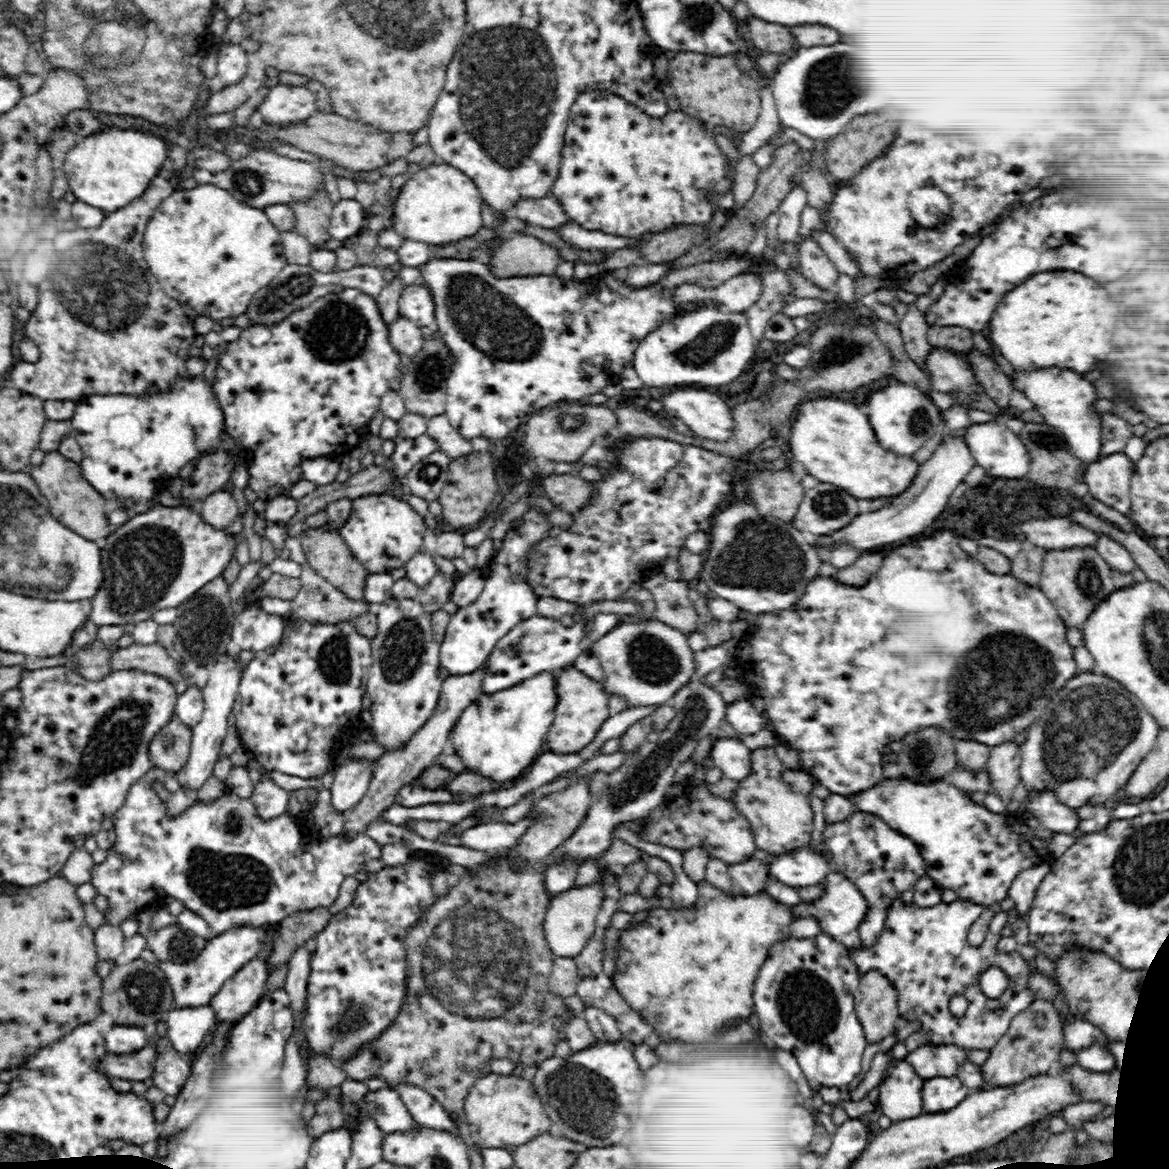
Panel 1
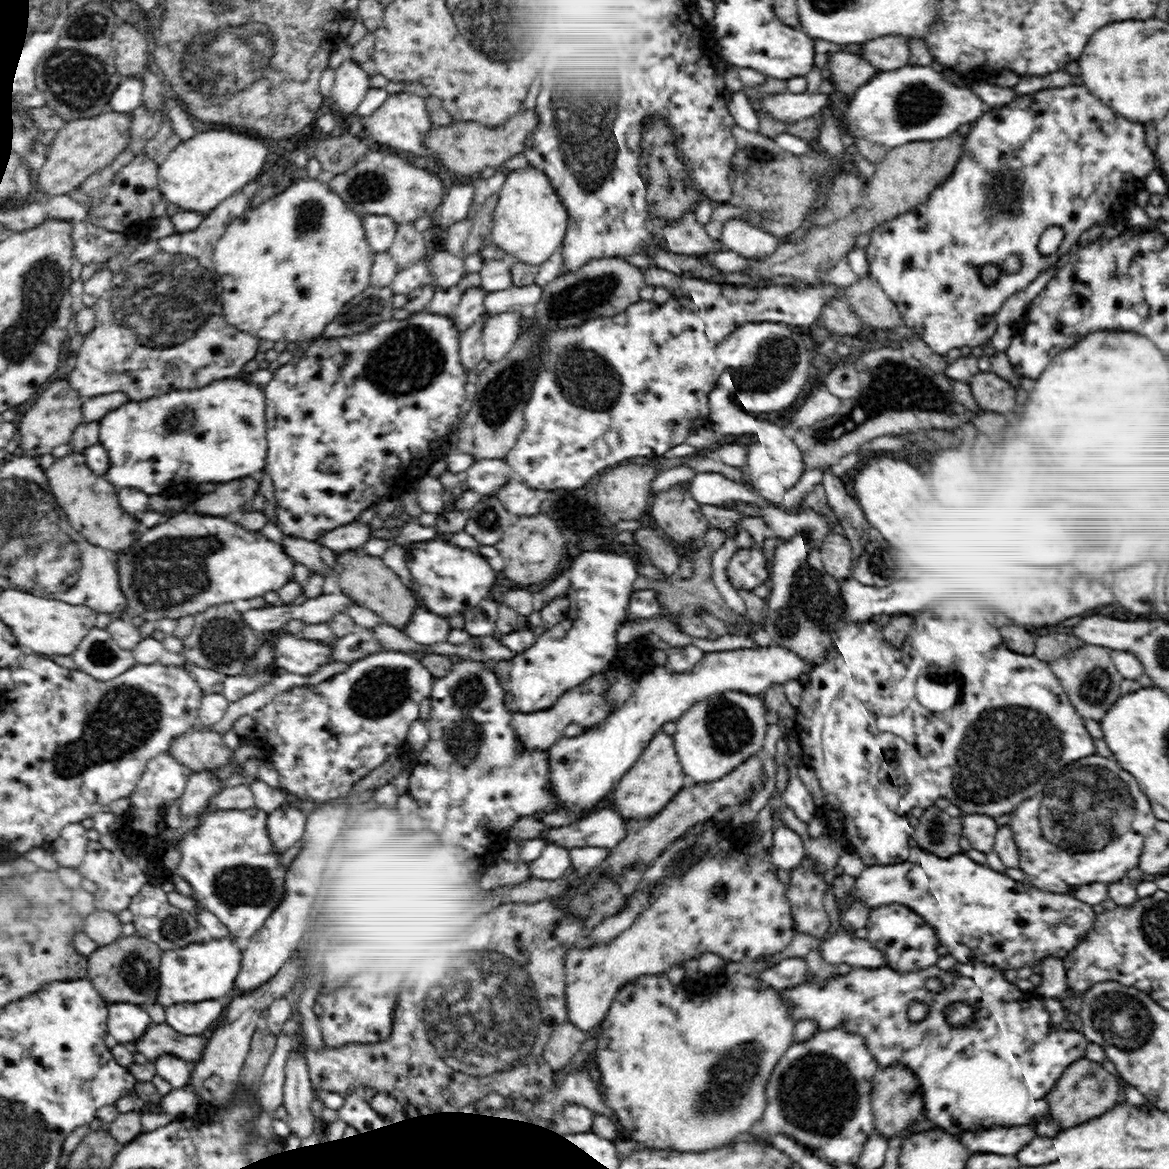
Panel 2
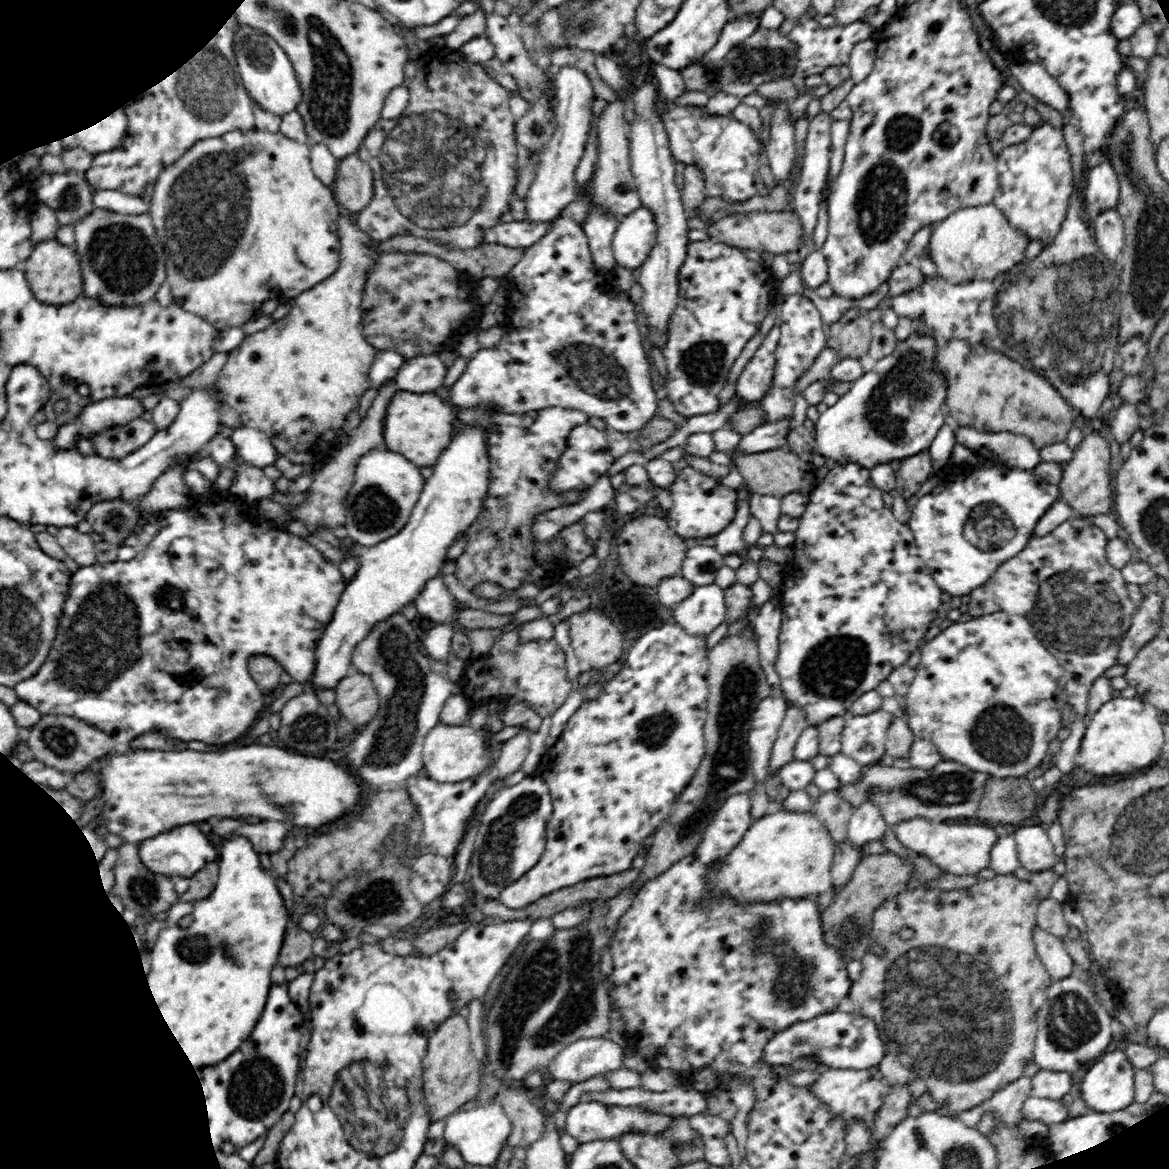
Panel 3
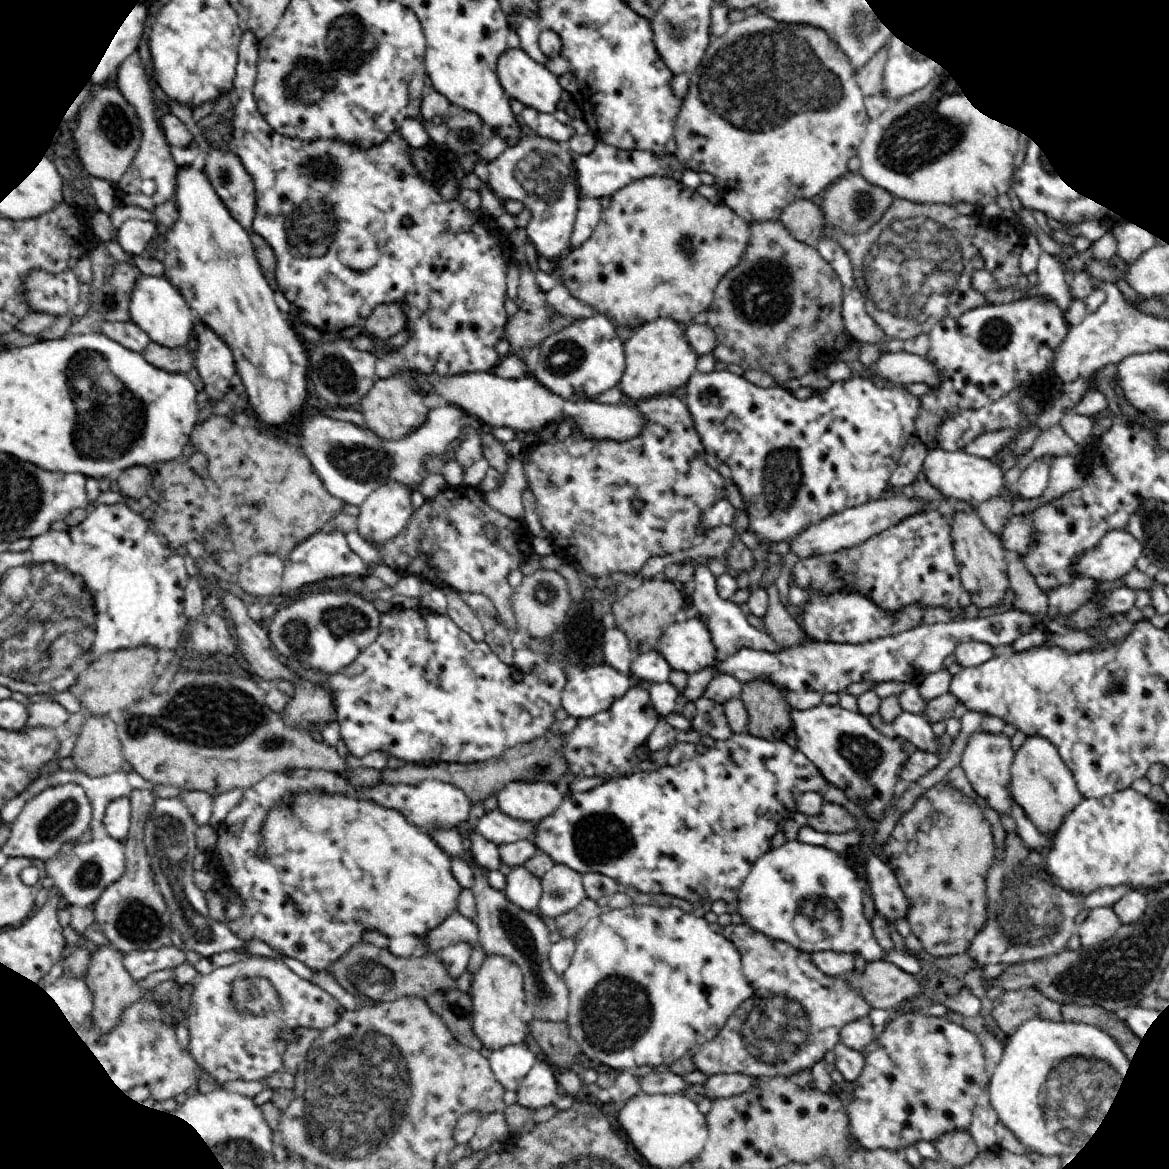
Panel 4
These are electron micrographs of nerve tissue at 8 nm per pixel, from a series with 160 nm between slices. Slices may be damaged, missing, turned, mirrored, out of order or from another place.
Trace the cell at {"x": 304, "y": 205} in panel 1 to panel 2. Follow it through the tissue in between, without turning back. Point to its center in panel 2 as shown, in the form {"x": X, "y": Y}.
{"x": 408, "y": 248}

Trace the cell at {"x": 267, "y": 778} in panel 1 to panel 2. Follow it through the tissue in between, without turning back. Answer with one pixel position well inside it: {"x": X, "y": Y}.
{"x": 287, "y": 823}

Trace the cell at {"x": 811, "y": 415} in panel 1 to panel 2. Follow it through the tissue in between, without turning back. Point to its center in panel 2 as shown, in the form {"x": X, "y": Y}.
{"x": 897, "y": 502}

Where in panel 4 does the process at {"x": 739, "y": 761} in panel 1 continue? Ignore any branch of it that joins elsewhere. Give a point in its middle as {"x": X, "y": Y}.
{"x": 589, "y": 212}

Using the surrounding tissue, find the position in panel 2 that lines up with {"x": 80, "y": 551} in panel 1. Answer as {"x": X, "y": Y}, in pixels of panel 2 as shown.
{"x": 87, "y": 549}

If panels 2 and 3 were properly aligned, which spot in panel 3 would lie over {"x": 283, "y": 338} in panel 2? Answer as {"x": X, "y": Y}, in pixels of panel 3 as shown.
{"x": 958, "y": 632}

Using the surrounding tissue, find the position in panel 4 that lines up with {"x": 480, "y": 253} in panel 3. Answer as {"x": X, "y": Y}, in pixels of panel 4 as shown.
{"x": 852, "y": 344}

